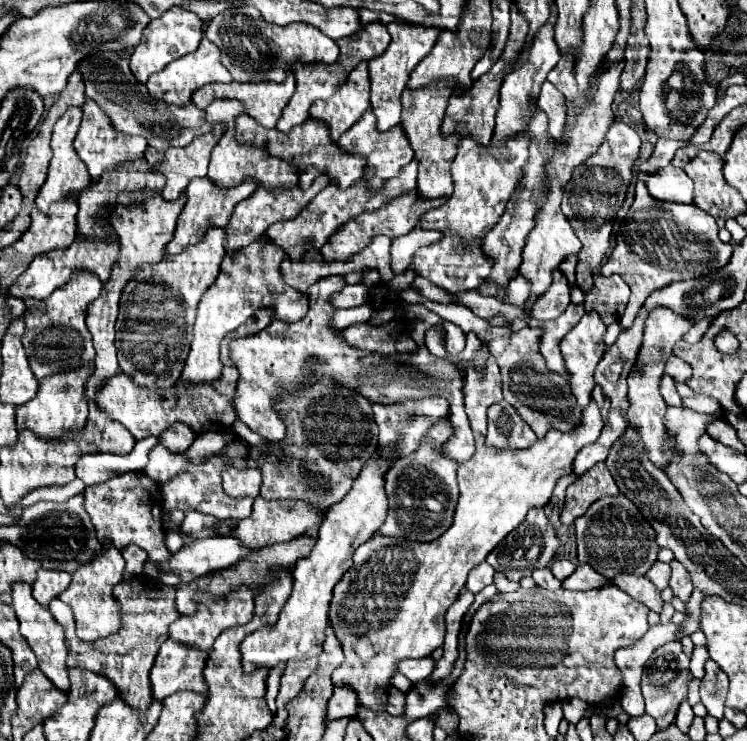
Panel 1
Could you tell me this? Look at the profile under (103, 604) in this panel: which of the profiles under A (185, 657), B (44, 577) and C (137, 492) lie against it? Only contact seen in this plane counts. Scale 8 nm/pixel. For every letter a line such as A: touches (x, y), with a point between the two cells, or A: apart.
A: apart
B: touches (67, 586)
C: touches (112, 543)

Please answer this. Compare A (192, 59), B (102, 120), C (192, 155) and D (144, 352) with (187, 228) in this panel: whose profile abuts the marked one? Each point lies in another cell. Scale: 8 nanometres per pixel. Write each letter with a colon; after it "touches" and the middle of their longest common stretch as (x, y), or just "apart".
A: apart
B: apart
C: touches (193, 178)
D: touches (197, 242)

